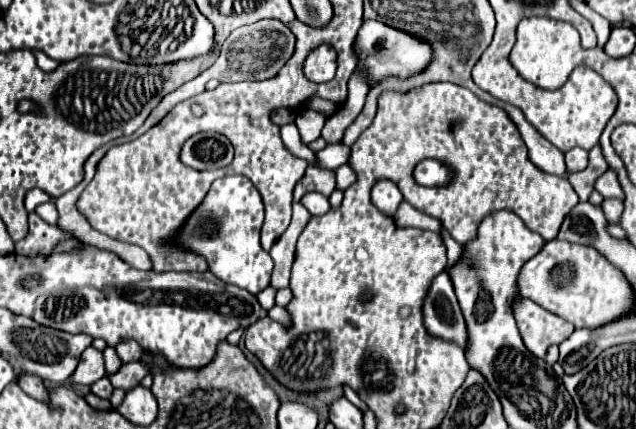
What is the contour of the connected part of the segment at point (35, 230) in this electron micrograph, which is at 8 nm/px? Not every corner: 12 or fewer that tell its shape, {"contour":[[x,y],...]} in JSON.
{"contour":[[30,214],[30,232],[16,242],[20,256],[48,256],[70,234]]}

